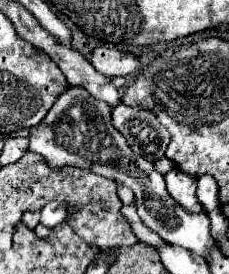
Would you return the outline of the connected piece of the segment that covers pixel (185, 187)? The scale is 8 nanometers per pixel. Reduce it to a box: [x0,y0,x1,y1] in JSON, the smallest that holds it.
[164,170,206,214]

